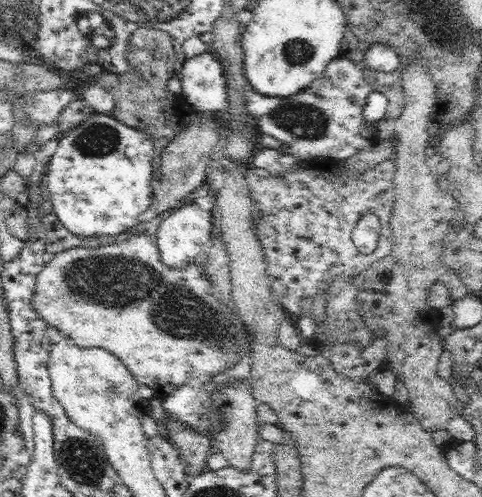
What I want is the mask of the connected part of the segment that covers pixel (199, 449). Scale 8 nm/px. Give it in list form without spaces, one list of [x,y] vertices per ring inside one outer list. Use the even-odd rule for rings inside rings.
[[[156,396],[145,402],[147,413],[158,424],[163,424],[168,430],[171,444],[176,446],[180,461],[184,465],[186,480],[190,480],[204,471],[208,471],[206,456],[212,449],[211,438],[207,434],[194,431],[175,417],[167,413],[162,398]]]

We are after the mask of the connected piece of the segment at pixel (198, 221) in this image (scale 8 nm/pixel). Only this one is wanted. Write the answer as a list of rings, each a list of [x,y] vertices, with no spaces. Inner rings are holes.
[[[191,201],[183,207],[167,213],[159,224],[156,245],[160,251],[160,259],[166,267],[179,269],[194,261],[202,247],[212,239],[212,218],[215,212],[204,211],[198,203]]]

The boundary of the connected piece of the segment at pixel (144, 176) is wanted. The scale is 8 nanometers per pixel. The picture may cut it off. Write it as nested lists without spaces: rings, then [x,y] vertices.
[[[96,112],[58,141],[46,173],[60,222],[70,232],[84,236],[116,236],[136,226],[138,216],[154,201],[150,133],[126,126],[111,114]]]

